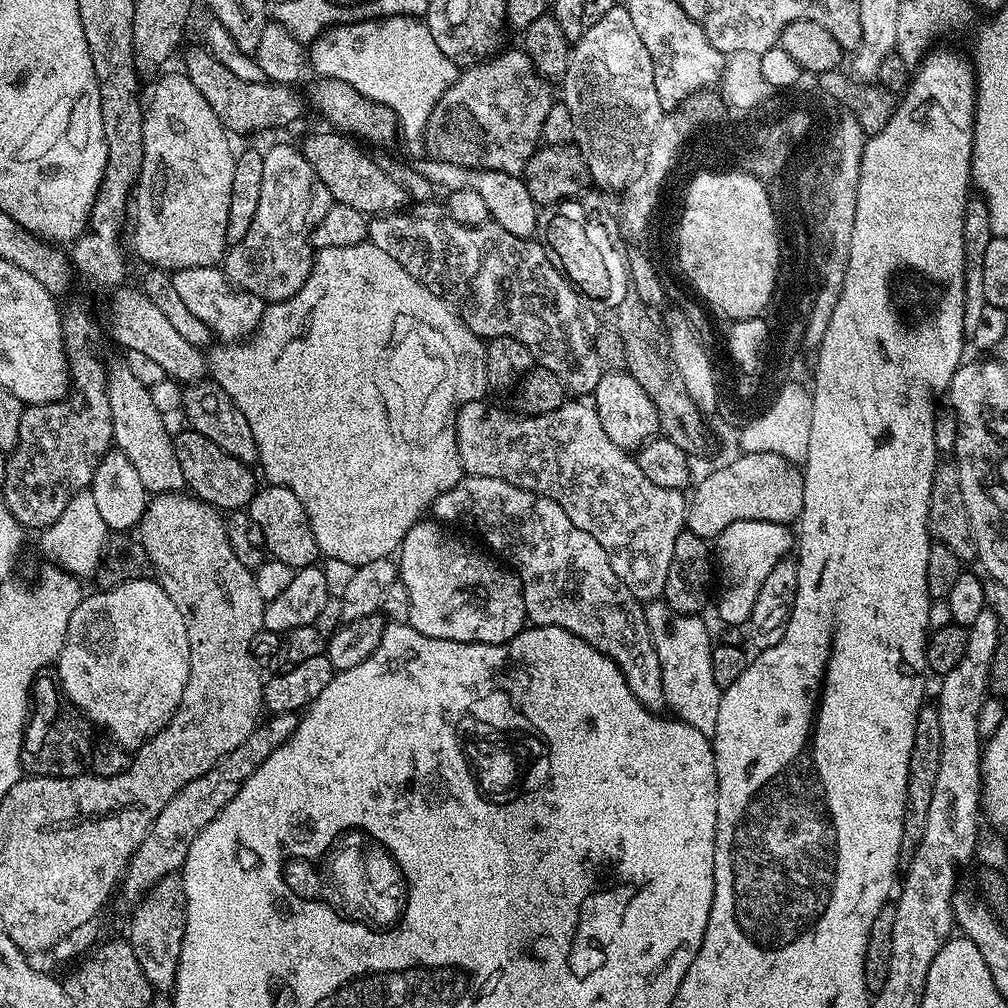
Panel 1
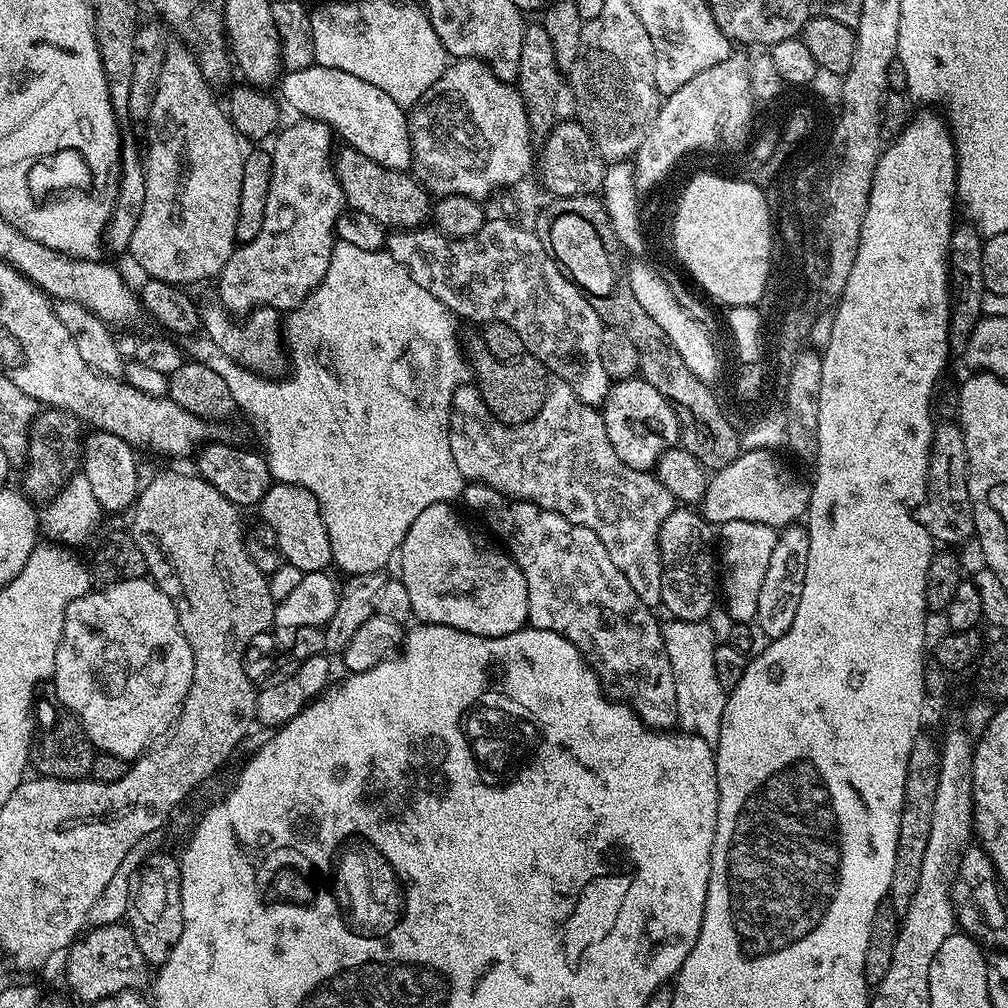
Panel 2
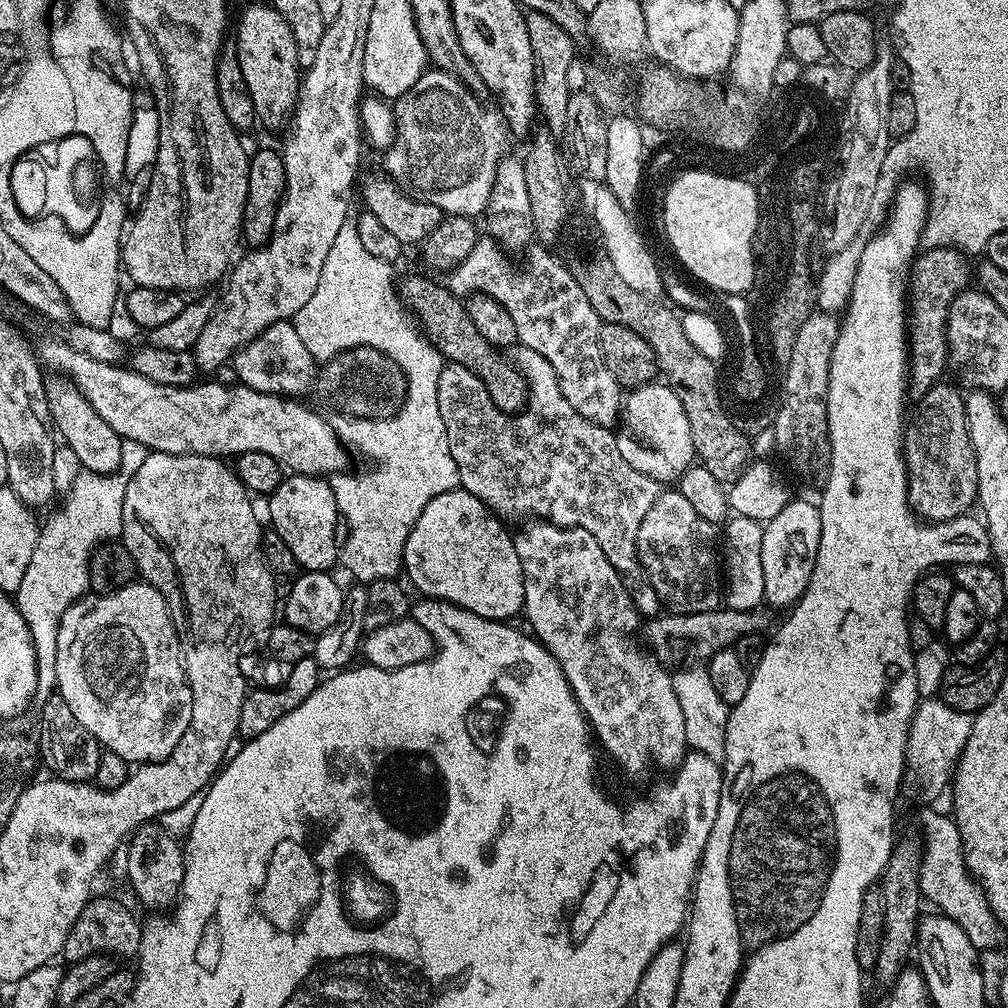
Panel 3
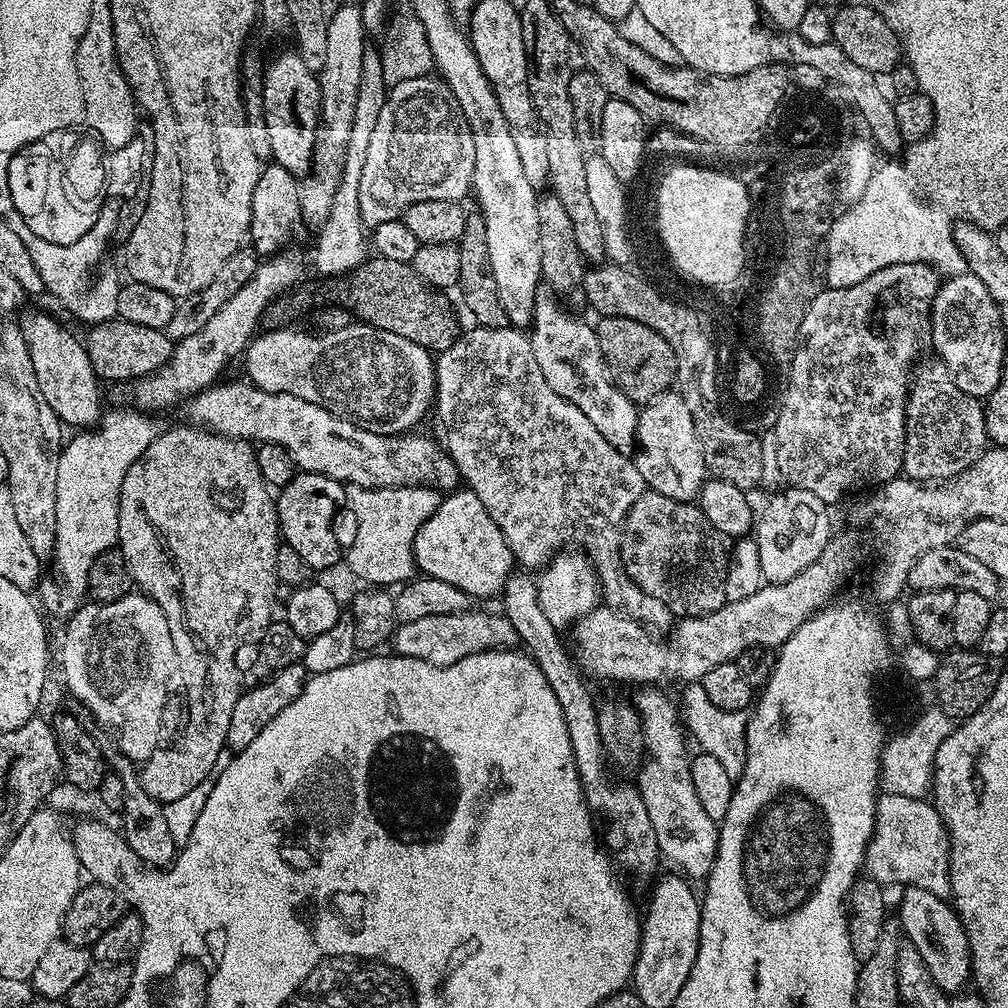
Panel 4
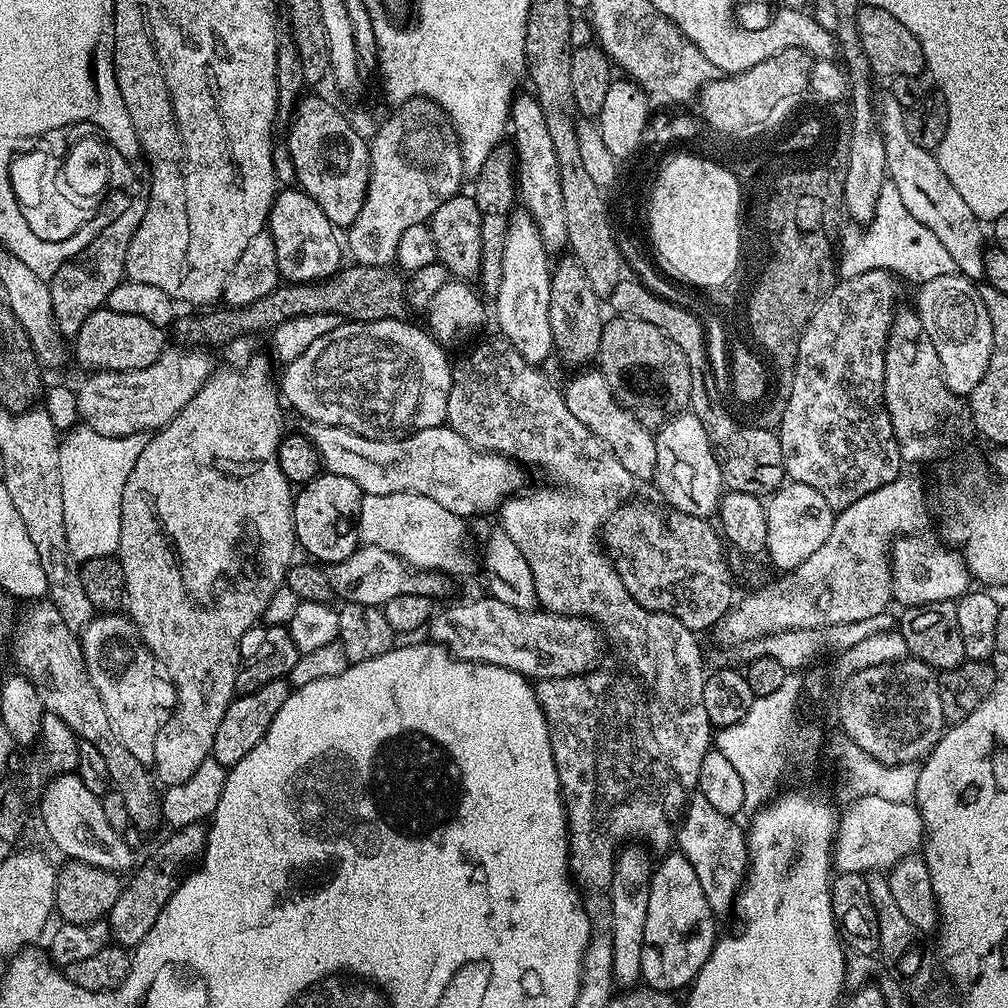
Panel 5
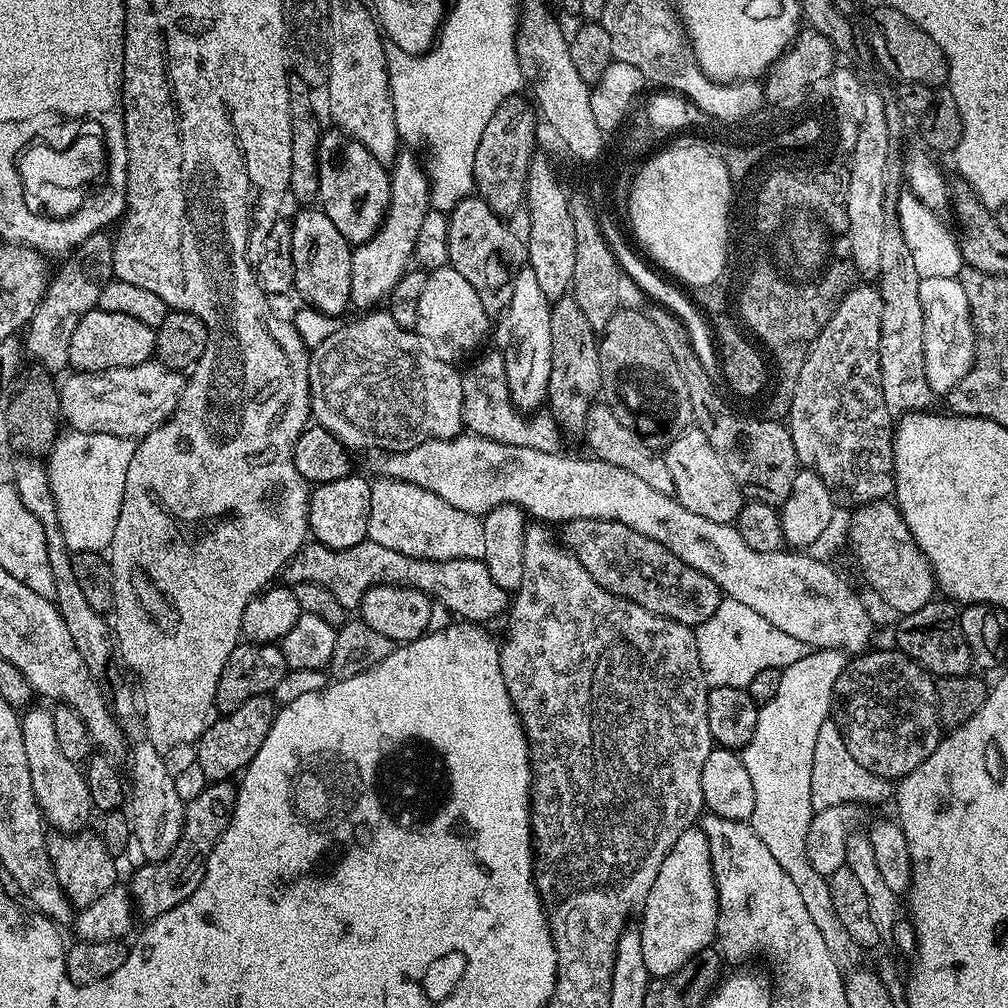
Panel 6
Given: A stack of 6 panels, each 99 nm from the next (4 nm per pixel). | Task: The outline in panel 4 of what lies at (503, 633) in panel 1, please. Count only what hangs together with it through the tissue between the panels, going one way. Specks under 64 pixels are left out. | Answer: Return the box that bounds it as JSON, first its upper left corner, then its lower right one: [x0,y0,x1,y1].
[412,490,514,596]

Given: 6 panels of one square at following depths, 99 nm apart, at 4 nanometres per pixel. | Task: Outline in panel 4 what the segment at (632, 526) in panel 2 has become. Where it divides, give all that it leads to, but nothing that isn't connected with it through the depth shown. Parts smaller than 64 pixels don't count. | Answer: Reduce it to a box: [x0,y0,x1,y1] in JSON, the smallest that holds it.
[434,326,674,629]

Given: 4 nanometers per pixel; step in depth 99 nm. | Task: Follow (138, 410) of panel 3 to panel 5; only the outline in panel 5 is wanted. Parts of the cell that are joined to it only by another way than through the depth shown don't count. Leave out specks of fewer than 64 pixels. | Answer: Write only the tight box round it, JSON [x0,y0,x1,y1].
[306,424,521,518]

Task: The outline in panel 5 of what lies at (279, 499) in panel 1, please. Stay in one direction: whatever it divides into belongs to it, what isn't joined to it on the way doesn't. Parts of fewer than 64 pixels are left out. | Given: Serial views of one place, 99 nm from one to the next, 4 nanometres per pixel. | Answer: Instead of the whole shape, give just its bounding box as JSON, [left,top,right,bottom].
[290,472,362,565]

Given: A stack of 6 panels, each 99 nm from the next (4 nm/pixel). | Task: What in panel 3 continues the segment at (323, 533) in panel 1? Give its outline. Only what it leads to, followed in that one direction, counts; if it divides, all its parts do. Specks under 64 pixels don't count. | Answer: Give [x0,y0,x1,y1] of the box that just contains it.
[294,229,460,582]

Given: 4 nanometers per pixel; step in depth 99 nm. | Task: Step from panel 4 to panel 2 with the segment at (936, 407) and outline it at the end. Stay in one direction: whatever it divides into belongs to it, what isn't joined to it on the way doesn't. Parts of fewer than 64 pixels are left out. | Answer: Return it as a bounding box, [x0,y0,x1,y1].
[914,422,976,546]

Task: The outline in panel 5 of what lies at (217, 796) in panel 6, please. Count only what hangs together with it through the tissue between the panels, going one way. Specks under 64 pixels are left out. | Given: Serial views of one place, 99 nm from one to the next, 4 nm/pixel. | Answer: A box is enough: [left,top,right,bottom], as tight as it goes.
[106,823,207,950]

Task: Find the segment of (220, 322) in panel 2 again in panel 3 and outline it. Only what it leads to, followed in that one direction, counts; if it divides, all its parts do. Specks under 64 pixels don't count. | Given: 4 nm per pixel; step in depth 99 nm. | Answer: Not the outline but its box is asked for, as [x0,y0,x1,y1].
[230,320,316,398]

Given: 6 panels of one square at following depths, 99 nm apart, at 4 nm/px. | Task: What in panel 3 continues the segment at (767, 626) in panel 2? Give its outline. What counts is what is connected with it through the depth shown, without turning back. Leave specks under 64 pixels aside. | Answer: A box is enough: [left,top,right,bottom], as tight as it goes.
[762,498,822,610]

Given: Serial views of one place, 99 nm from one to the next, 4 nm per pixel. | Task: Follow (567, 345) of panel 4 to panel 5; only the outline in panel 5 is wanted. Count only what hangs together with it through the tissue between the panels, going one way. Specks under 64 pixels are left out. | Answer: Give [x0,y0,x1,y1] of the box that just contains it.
[562,370,656,481]

